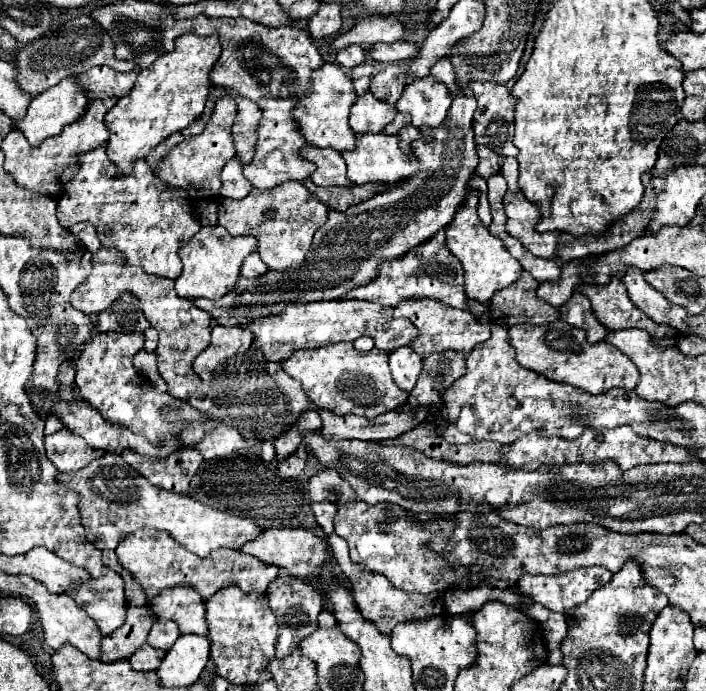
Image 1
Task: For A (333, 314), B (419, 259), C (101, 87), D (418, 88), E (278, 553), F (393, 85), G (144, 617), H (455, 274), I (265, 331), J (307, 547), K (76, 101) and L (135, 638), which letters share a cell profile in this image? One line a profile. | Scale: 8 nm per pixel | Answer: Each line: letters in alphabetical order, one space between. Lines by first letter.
A I
B H
C
D
E J
F
G L
K

